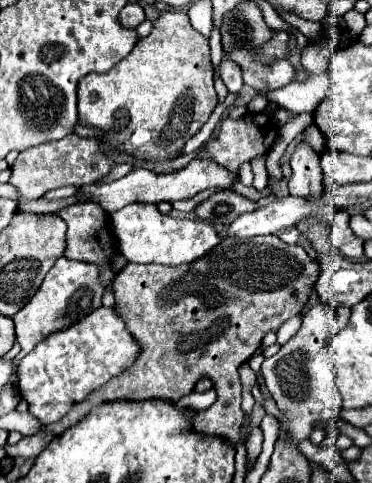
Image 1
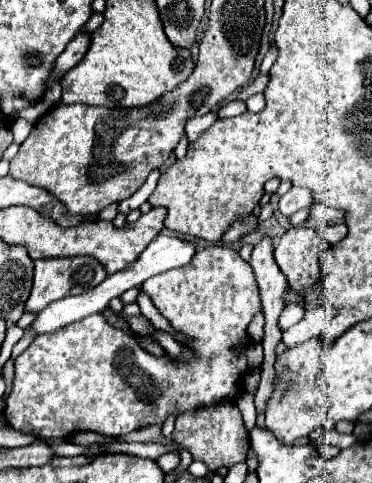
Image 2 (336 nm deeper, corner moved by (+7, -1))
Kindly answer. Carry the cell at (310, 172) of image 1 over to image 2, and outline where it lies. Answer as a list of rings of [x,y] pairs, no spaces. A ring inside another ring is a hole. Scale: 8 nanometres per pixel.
[[[291,227],[275,247],[275,261],[299,297],[319,279],[319,257],[327,247],[329,243],[309,227]]]

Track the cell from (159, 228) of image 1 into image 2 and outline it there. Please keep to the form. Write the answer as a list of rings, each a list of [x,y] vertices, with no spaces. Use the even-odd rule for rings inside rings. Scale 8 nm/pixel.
[[[211,245],[211,247],[195,253],[195,257],[191,259],[189,265],[177,267],[173,271],[167,271],[167,273],[149,278],[142,284],[142,290],[155,303],[154,305],[160,313],[170,322],[171,327],[177,333],[185,335],[185,339],[187,339],[185,345],[193,351],[193,359],[191,361],[177,361],[177,359],[171,359],[169,355],[157,357],[157,355],[145,351],[137,343],[137,339],[133,335],[129,335],[127,331],[123,331],[119,327],[113,327],[111,323],[107,323],[107,319],[105,319],[103,313],[89,315],[87,319],[71,323],[71,325],[67,325],[67,327],[59,329],[59,331],[37,335],[33,339],[33,343],[15,359],[13,387],[11,387],[11,393],[7,397],[7,405],[5,405],[5,419],[7,419],[7,423],[13,429],[17,429],[21,433],[31,433],[35,437],[45,437],[45,439],[51,439],[51,437],[71,437],[73,433],[79,433],[79,431],[95,431],[95,433],[103,433],[103,435],[109,435],[109,437],[119,437],[119,435],[127,435],[131,431],[137,431],[137,429],[143,429],[143,427],[149,427],[149,425],[163,425],[169,415],[179,417],[185,411],[193,411],[193,409],[201,409],[201,407],[211,407],[211,405],[217,405],[217,403],[221,403],[225,399],[233,399],[233,397],[239,395],[239,391],[243,387],[243,379],[245,379],[245,375],[249,371],[249,365],[247,365],[247,345],[245,345],[247,325],[261,311],[261,297],[259,297],[259,289],[257,289],[257,281],[255,281],[251,265],[247,261],[243,261],[237,251],[233,251],[233,249],[225,247],[225,245]]]

